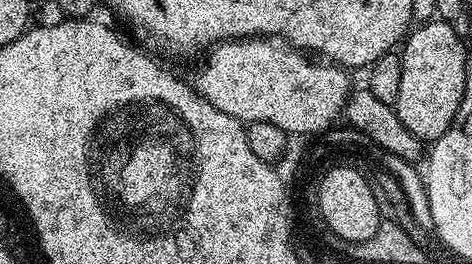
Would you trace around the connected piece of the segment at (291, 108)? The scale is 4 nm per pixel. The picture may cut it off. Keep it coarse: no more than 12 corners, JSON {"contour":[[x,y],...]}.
{"contour":[[278,37],[215,44],[193,78],[245,125],[311,137],[348,72]]}

